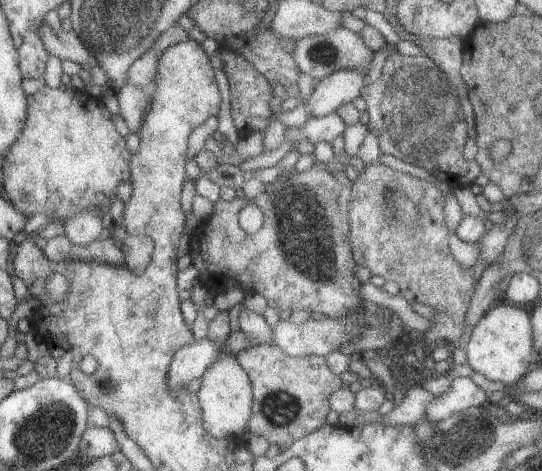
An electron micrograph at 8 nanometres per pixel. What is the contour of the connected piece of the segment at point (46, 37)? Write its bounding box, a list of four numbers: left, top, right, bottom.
[39,22,95,68]

